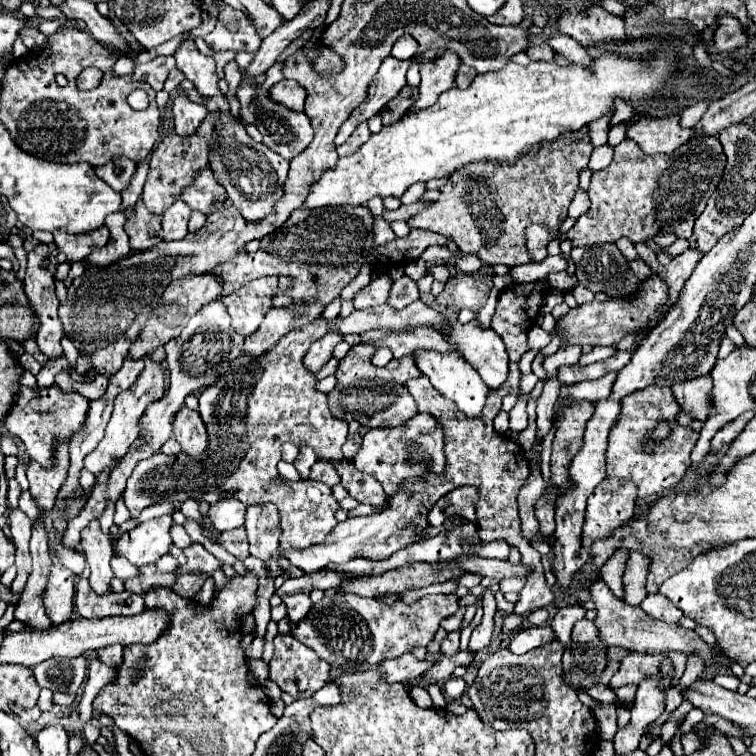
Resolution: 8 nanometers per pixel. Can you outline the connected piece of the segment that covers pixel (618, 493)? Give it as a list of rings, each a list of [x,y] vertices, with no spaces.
[[[605,479],[589,497],[583,527],[583,547],[589,549],[595,539],[609,535],[613,529],[633,517],[637,487],[633,483],[613,483]]]

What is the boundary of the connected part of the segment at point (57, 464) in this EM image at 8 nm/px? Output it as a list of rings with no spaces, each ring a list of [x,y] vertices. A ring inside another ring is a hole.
[[[69,443],[57,445],[57,455],[53,455],[53,467],[41,467],[39,463],[31,461],[27,467],[27,479],[29,479],[29,491],[33,499],[39,503],[41,511],[47,513],[55,505],[57,491],[61,489],[67,469],[69,469]]]

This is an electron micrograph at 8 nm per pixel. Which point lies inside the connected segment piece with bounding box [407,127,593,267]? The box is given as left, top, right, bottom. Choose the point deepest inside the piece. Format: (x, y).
(484, 208)

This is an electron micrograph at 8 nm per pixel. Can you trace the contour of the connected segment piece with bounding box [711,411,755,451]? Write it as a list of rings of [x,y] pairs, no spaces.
[[[747,411],[721,428],[714,435],[713,441],[711,441],[711,451],[717,451],[717,449],[721,449],[723,445],[731,443],[731,441],[733,441],[743,431],[754,415],[755,412]]]

